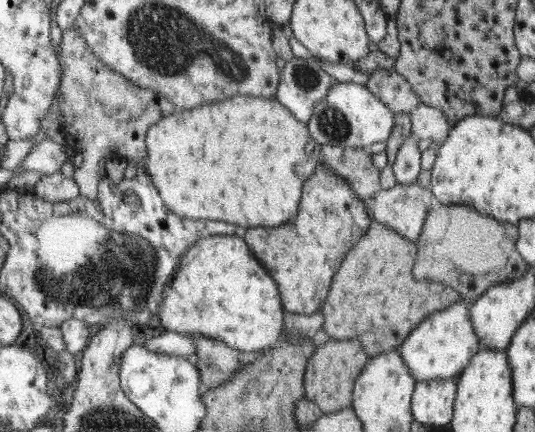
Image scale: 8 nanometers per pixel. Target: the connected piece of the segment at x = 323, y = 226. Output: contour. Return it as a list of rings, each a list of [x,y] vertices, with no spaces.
[[[318,164],[315,173],[304,183],[304,194],[300,210],[295,217],[291,231],[289,222],[281,225],[285,233],[277,235],[281,245],[279,251],[287,253],[267,253],[267,231],[269,229],[245,228],[244,238],[253,255],[264,264],[265,269],[277,280],[284,310],[304,315],[312,315],[324,308],[324,303],[332,289],[333,275],[340,270],[346,255],[372,226],[373,217],[367,213],[365,200],[358,198],[357,192],[343,176],[327,164]]]

